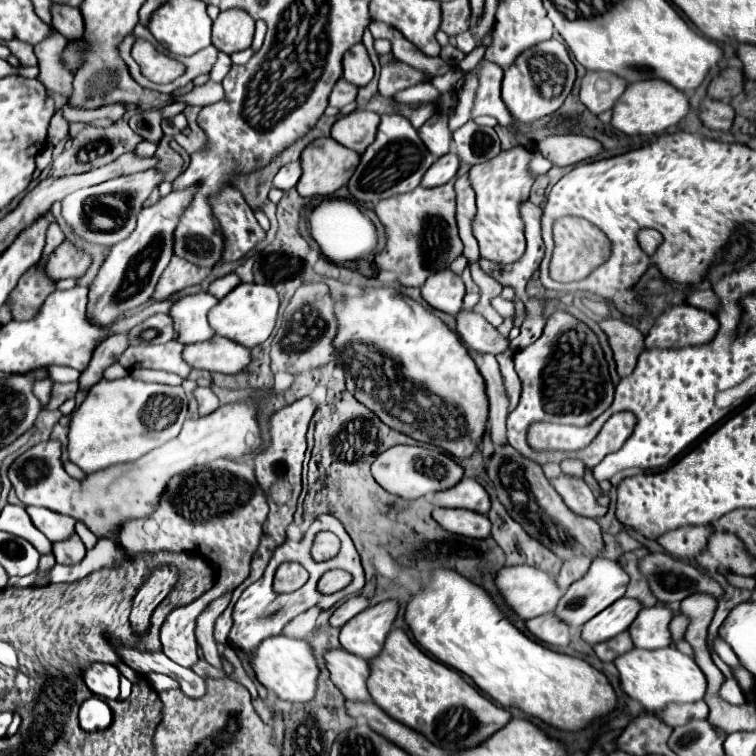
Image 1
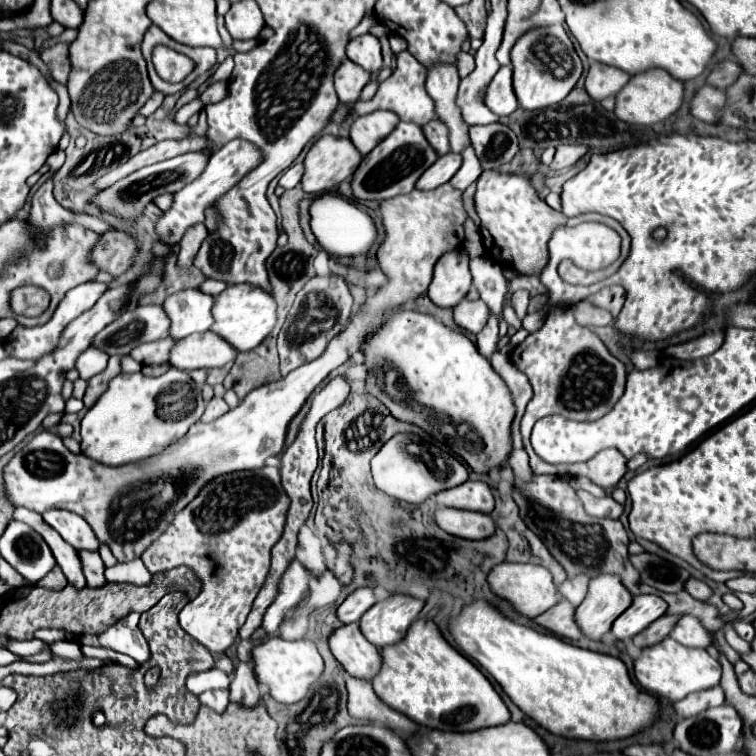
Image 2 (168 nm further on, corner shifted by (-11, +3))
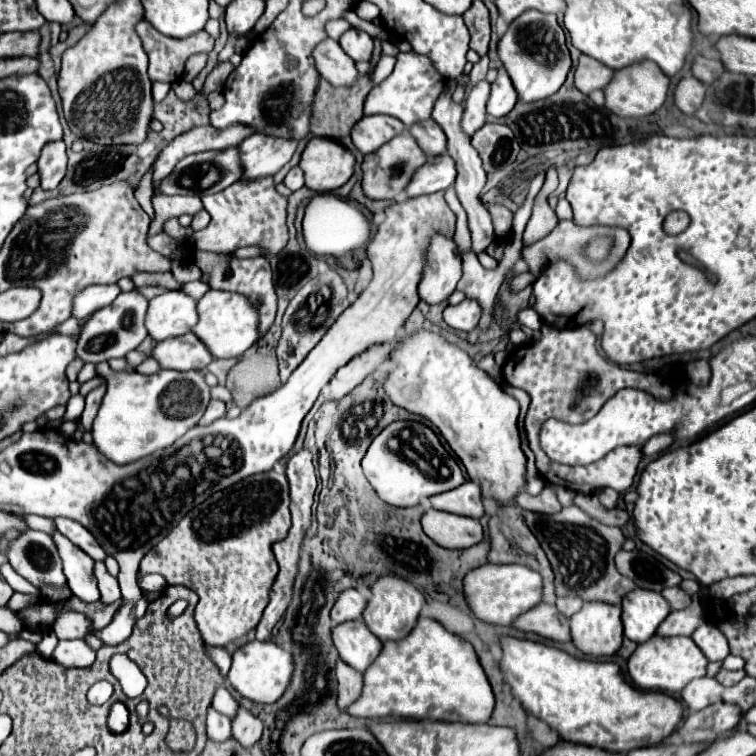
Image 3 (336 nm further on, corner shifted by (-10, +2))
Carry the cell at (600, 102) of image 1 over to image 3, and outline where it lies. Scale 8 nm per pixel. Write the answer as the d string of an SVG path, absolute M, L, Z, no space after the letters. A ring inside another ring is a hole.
M582 54L576 74L574 74L574 84L582 94L590 94L594 90L604 90L606 84L610 84L612 76L614 72L608 66Z

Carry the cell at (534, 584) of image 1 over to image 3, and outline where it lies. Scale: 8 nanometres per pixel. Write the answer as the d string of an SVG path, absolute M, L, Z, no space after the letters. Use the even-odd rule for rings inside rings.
M484 564L464 578L464 592L474 616L500 626L510 626L514 618L538 606L542 602L542 588L542 576L522 564Z

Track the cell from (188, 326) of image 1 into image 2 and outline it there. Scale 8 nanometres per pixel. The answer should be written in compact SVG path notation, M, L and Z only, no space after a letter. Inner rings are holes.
M185 289L169 295L163 301L163 311L171 319L169 337L183 339L193 333L203 333L213 325L213 297L199 289Z

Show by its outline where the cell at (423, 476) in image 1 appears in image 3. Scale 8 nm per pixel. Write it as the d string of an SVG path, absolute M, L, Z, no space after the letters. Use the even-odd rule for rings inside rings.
M392 422L370 444L364 460L364 474L376 494L392 506L418 506L422 498L442 494L466 482L452 452L424 424Z

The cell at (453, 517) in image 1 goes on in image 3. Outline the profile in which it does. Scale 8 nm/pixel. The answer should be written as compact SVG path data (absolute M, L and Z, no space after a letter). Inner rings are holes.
M426 510L422 516L424 532L444 548L470 548L484 538L484 528L478 520L450 512Z

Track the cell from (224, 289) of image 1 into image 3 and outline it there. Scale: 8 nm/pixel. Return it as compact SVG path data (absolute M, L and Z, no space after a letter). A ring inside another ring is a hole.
M198 280L198 282L188 282L188 284L184 284L182 290L184 290L188 296L200 300L200 298L210 290L210 286L208 286L206 282L200 282L200 280Z

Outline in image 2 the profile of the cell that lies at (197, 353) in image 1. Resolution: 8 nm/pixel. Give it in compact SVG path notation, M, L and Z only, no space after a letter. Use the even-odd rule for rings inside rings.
M205 331L175 341L169 351L169 365L183 371L211 369L235 361L235 355L237 351L227 341L211 331Z

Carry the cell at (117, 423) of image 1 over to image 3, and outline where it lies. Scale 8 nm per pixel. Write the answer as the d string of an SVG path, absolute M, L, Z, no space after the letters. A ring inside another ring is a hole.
M104 362L98 364L98 374L106 376L108 390L94 418L92 438L98 452L114 464L130 464L172 446L198 424L210 402L210 388L204 382L204 374L196 370L160 370L152 376L142 376L138 372L114 372Z

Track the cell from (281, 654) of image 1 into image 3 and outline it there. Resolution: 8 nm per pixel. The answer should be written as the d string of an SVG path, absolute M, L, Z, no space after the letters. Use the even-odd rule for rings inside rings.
M252 640L244 644L232 656L232 668L228 672L228 682L246 698L262 704L272 704L282 698L286 686L290 684L290 676L294 674L294 656L290 650L280 648L274 642L258 642Z

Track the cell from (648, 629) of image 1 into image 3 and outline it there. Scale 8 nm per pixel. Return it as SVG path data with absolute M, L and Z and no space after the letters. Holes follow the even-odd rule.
M704 622L702 626L698 626L698 630L692 632L692 640L696 642L696 646L704 652L704 656L710 662L724 660L730 654L726 636L720 632L718 626L714 626L710 622Z

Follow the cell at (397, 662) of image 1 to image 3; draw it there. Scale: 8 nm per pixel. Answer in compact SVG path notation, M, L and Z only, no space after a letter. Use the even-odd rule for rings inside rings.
M420 616L418 624L406 638L384 644L380 656L364 672L362 696L348 708L348 712L360 718L396 716L396 718L416 718L416 720L480 724L488 722L494 712L494 692L476 658L472 644L456 634L450 634L440 622Z

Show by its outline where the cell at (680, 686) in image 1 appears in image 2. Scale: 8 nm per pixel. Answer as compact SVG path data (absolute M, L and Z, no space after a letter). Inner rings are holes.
M667 637L663 643L643 649L643 655L635 661L635 679L649 693L657 697L665 697L669 701L679 701L693 691L719 685L721 665L705 649L691 649Z

